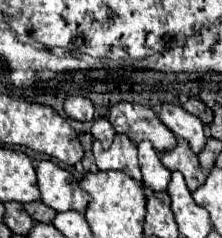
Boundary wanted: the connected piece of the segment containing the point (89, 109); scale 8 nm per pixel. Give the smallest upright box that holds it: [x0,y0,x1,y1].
[65,95,95,121]

